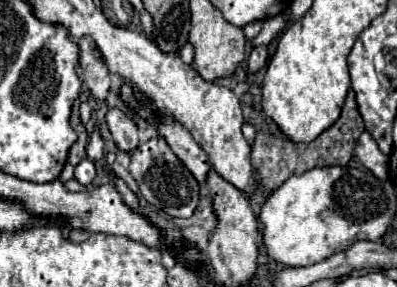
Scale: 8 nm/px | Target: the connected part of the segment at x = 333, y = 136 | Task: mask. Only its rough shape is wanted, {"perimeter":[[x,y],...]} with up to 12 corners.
{"perimeter":[[354,91],[312,143],[258,131],[250,161],[266,193],[314,167],[346,167],[364,131]]}

